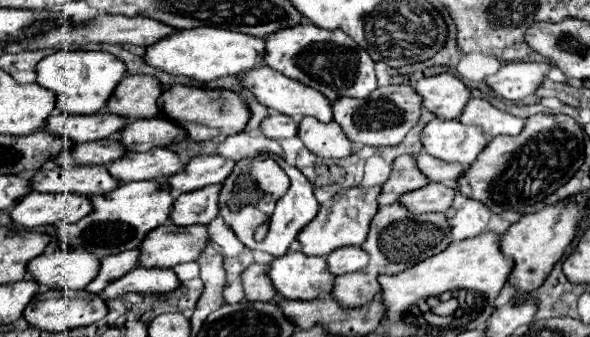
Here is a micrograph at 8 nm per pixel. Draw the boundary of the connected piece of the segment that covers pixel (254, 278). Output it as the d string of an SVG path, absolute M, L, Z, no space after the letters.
M252 264L242 272L242 286L244 286L244 296L250 302L256 302L256 300L270 302L276 296L272 282L268 282L266 278L264 264Z

